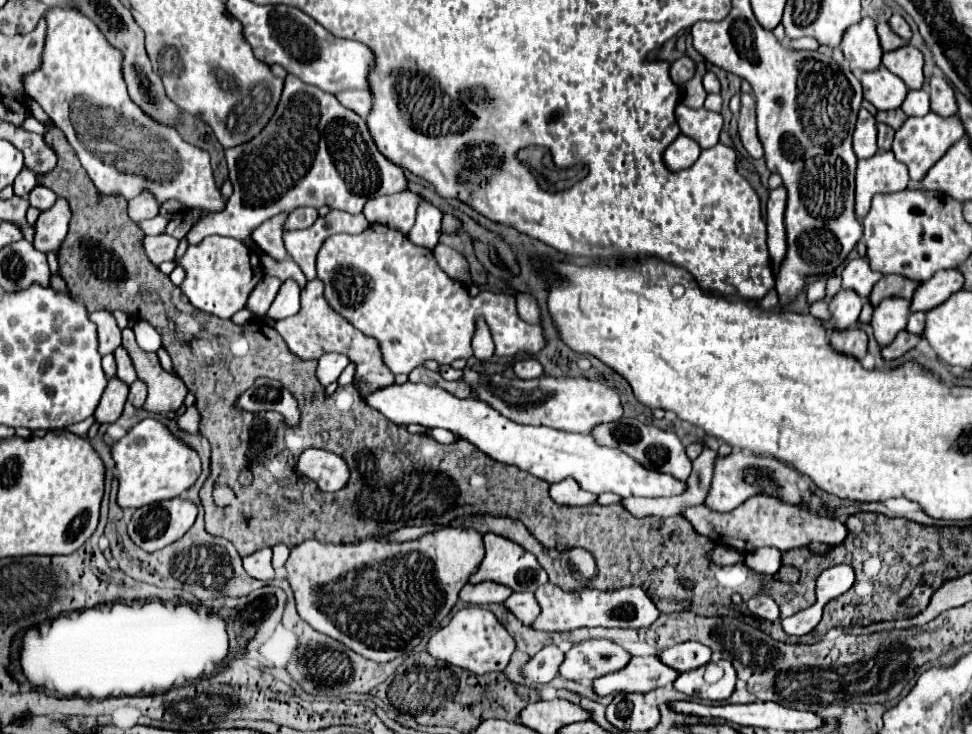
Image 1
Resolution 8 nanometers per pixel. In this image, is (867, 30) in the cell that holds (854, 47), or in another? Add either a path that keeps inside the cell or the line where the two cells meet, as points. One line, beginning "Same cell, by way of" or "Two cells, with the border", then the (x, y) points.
Same cell, by way of (858, 38)

